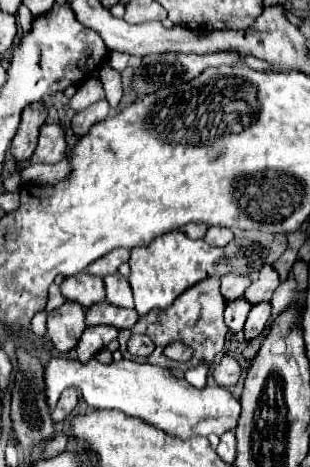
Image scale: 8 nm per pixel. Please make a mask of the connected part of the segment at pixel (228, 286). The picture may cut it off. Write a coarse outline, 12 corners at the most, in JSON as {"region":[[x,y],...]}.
{"region":[[248,274],[222,276],[222,294],[236,300],[250,286]]}

